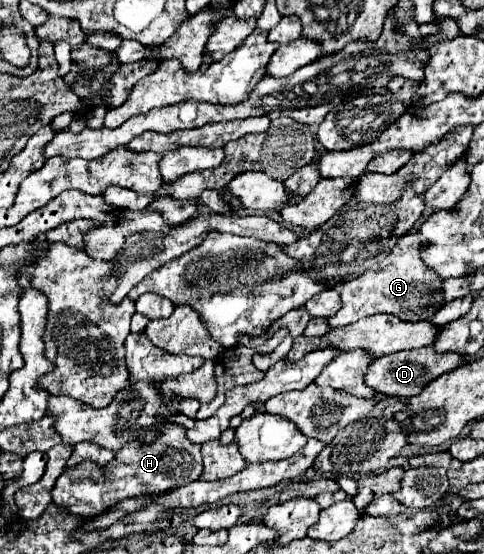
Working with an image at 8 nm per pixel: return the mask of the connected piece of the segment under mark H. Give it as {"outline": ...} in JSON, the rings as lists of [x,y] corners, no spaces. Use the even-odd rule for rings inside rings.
{"outline":[[[173,423],[155,425],[157,437],[151,443],[131,441],[115,453],[115,459],[103,469],[93,461],[81,461],[77,467],[67,467],[57,479],[51,495],[53,503],[65,507],[79,517],[101,515],[111,505],[125,497],[137,497],[141,493],[165,493],[169,489],[197,481],[203,471],[201,449],[185,437],[185,427]]]}

